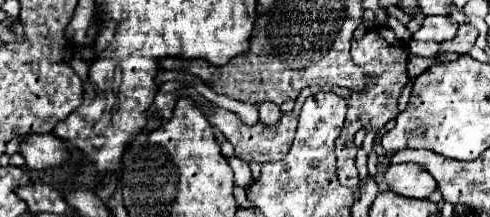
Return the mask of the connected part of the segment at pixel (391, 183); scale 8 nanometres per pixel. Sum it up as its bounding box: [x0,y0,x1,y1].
[385,164,437,198]

